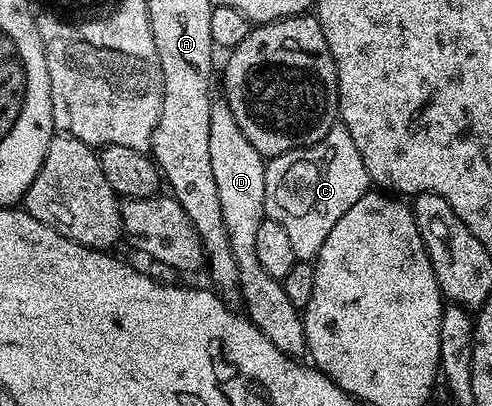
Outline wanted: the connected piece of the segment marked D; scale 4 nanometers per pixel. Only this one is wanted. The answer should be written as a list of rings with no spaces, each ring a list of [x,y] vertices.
[[[221,95],[212,100],[207,118],[209,163],[213,163],[213,179],[217,183],[217,196],[221,198],[221,215],[225,219],[229,247],[233,251],[233,259],[237,259],[237,293],[243,296],[242,308],[261,335],[277,347],[277,351],[296,359],[302,358],[307,351],[303,314],[289,303],[282,280],[269,275],[257,259],[257,227],[261,227],[265,220],[265,158],[256,151],[253,143],[249,143],[249,139],[245,139],[241,127],[237,127],[237,119],[233,119],[233,111],[229,111],[229,103]]]

